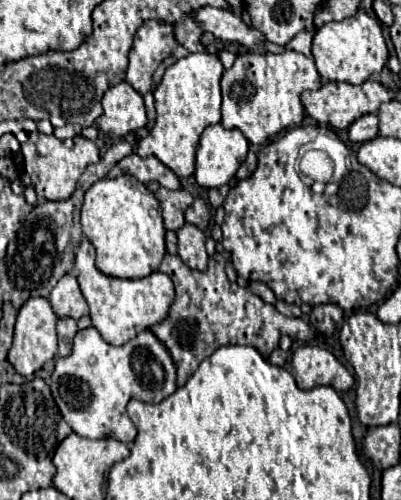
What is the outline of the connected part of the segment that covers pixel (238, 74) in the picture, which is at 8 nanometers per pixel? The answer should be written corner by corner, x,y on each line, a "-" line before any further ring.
284,51
280,55
272,53
242,53
236,57
234,65
222,75
222,125
226,129
240,129
244,137
262,145
272,135
296,127
304,119
304,107
300,103
300,93
304,89
320,89
322,79
316,71
314,59
296,51

